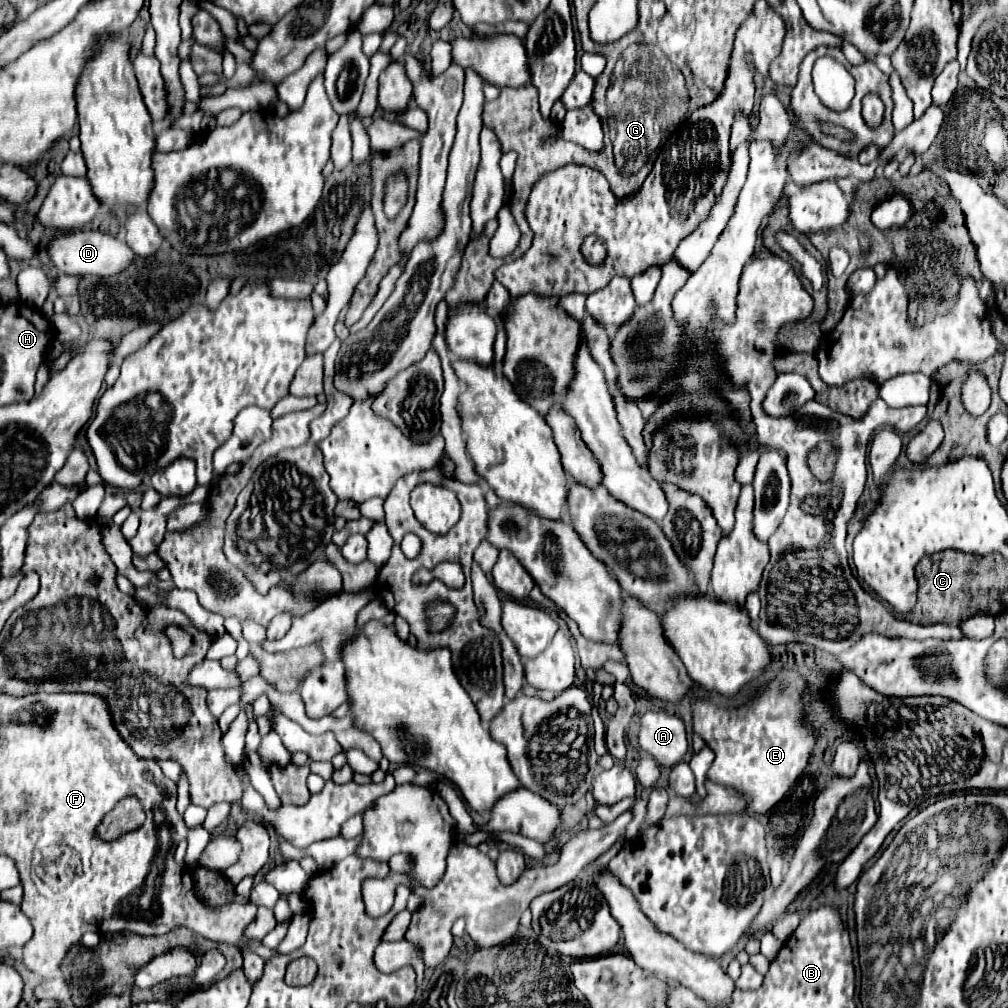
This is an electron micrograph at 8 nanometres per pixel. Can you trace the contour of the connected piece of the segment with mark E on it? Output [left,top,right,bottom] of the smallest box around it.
[693,678,815,814]

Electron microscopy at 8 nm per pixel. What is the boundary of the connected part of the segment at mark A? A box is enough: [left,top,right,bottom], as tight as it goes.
[639,712,687,766]

